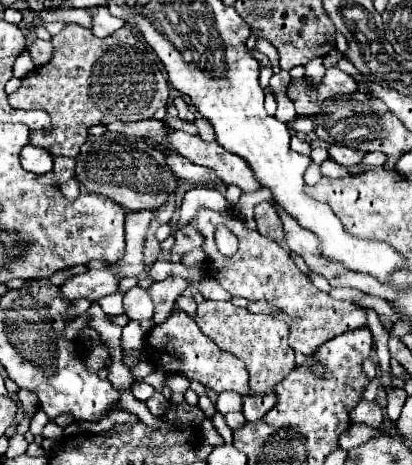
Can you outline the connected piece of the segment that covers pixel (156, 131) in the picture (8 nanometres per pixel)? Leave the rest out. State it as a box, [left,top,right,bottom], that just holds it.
[106,120,166,142]

